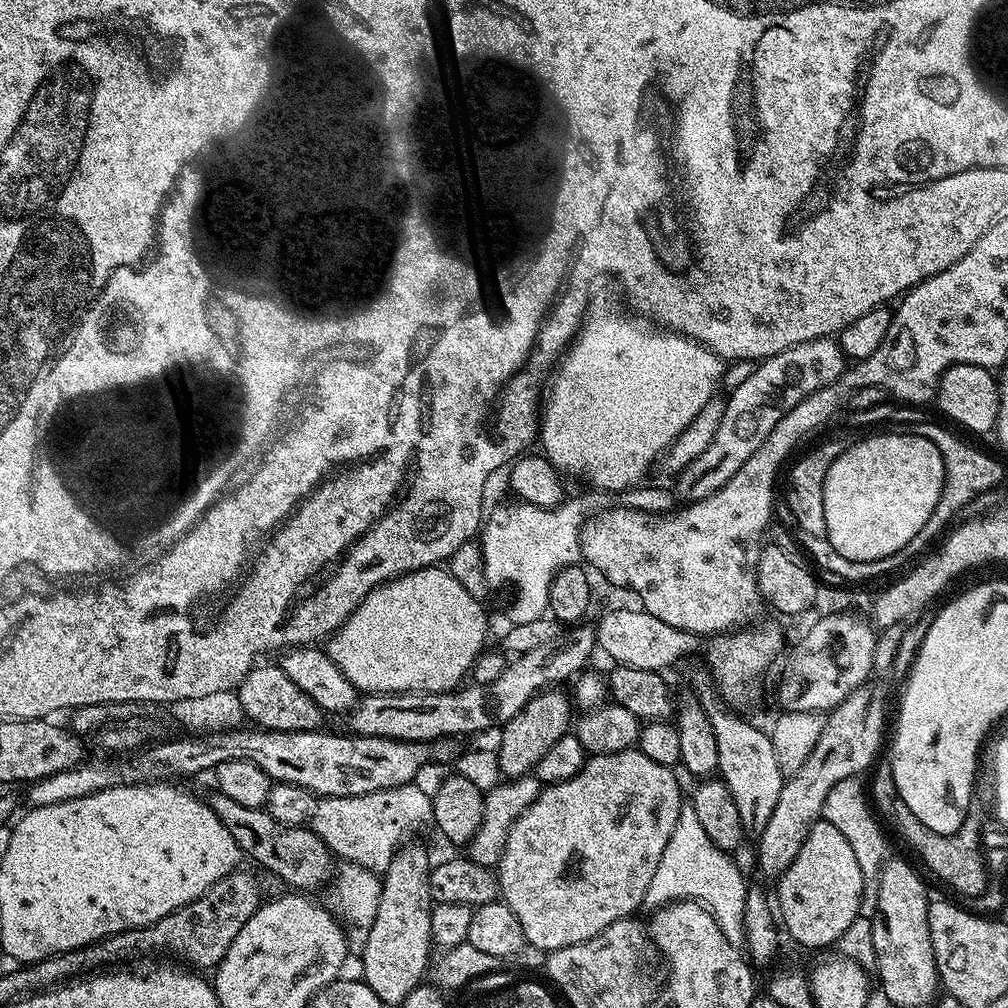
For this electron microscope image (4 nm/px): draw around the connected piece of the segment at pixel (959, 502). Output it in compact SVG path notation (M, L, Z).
M936 424L915 425L914 431L917 436L924 436L930 442L934 442L934 446L940 448L944 463L942 498L938 498L938 506L934 506L934 514L930 514L926 526L922 526L919 539L923 541L930 539L931 536L938 535L937 537L939 537L953 523L952 515L962 511L975 496L980 496L983 492L998 487L1000 479L1004 476L1004 468L994 457L987 456L986 453L979 452L978 449L971 448L968 444L963 444L954 433L947 432L946 429L939 428Z

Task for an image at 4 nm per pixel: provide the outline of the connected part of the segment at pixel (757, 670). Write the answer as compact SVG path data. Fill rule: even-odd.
M757 623L755 626L745 626L727 634L717 634L707 641L703 649L704 656L708 659L706 665L716 690L725 704L733 710L748 708L760 696L760 684L756 679L772 664L772 656L780 652L784 644L784 636L772 624Z

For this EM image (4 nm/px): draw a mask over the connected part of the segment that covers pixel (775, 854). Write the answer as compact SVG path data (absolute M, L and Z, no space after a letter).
M865 686L854 690L838 707L827 713L822 738L818 738L818 746L814 746L810 758L806 758L806 763L802 765L802 770L785 779L782 794L778 794L778 806L774 806L774 814L770 814L770 822L766 822L766 830L758 838L760 853L756 856L756 864L762 875L779 878L788 869L790 862L798 858L798 850L802 850L802 842L806 842L813 824L823 817L826 794L830 794L830 790L838 786L842 778L860 776L877 763L876 751L879 750L880 739L884 736L884 696L880 692L871 692L870 689L871 687Z

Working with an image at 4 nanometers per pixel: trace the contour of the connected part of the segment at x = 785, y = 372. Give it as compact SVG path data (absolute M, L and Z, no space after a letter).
M832 338L802 342L781 352L765 355L757 363L754 374L750 374L750 378L746 378L746 382L742 382L742 386L727 397L714 442L710 442L710 446L706 446L706 450L702 450L702 454L698 454L698 458L694 458L694 462L690 462L690 466L683 468L675 477L677 497L684 502L705 500L726 486L726 482L742 470L746 458L750 458L750 454L766 442L770 430L774 430L774 426L778 426L778 422L782 422L782 418L790 414L802 398L830 386L845 370L844 351Z

